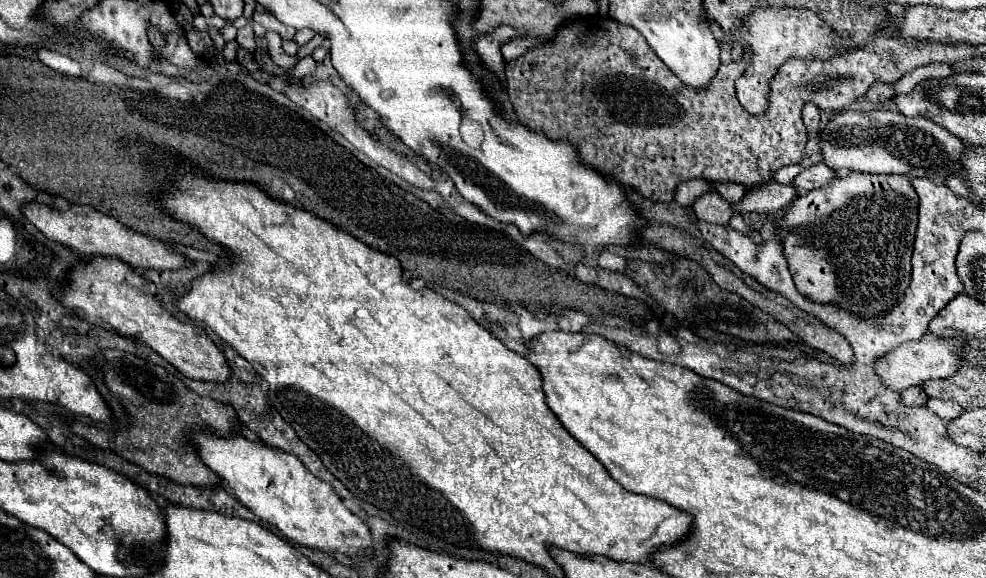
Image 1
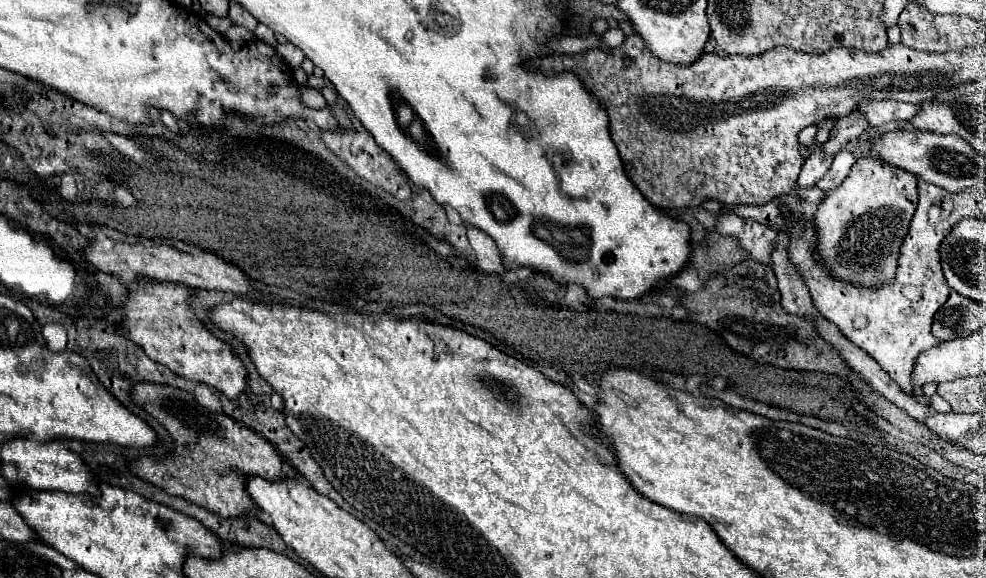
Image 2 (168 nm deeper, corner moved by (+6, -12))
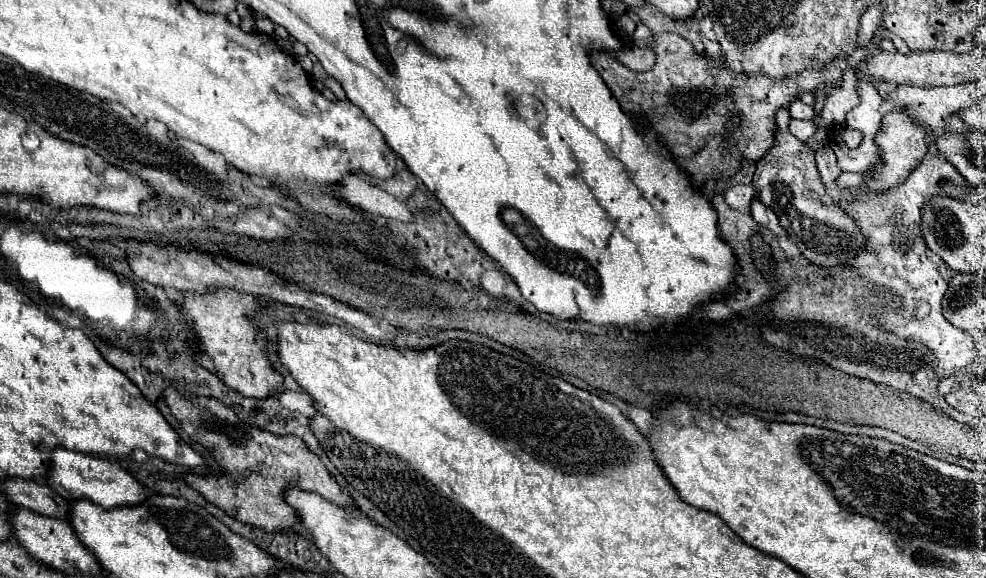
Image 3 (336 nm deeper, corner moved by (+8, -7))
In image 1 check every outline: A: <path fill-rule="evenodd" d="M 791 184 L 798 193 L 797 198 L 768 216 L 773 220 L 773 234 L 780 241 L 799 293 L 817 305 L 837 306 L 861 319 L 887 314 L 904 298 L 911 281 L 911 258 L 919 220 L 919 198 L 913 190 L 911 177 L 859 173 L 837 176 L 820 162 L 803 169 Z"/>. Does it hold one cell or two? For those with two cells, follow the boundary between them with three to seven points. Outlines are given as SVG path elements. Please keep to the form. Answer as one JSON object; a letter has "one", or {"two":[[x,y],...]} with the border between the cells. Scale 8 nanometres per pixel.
{"A":{"two":[[838,176],[823,186],[798,194]]}}

